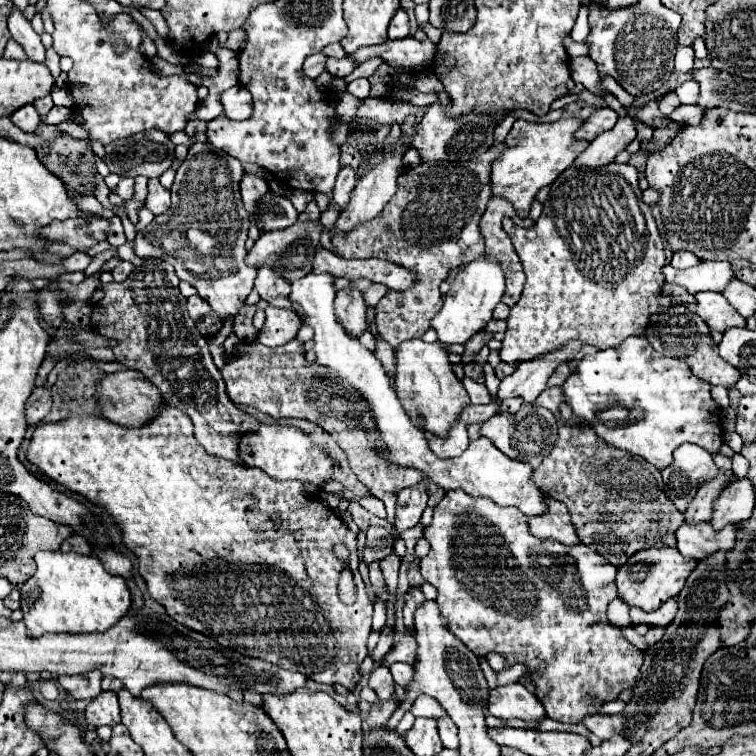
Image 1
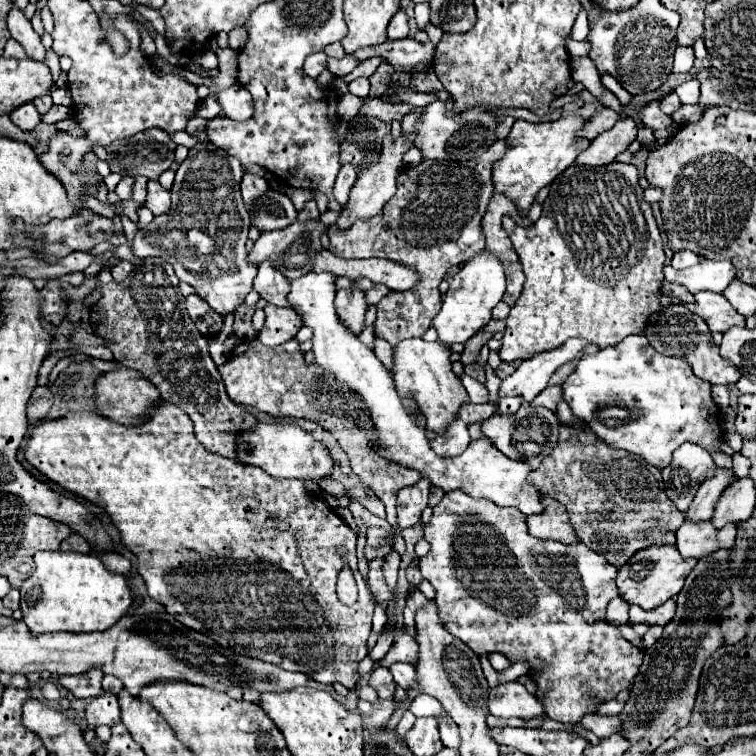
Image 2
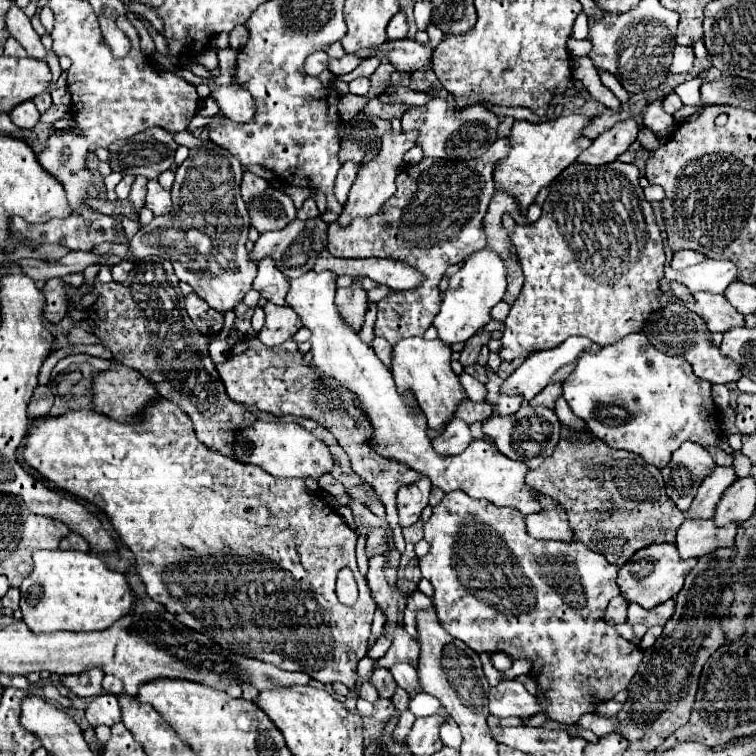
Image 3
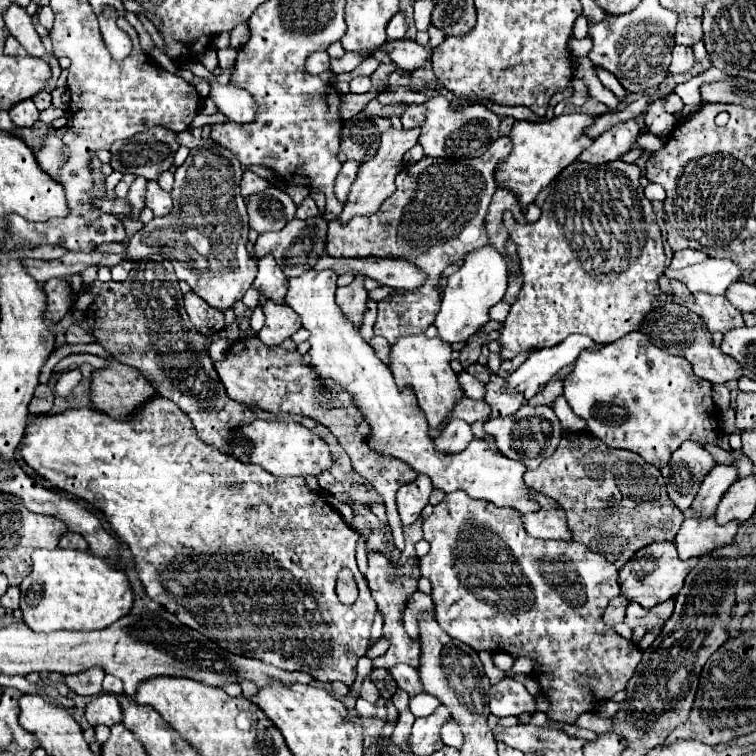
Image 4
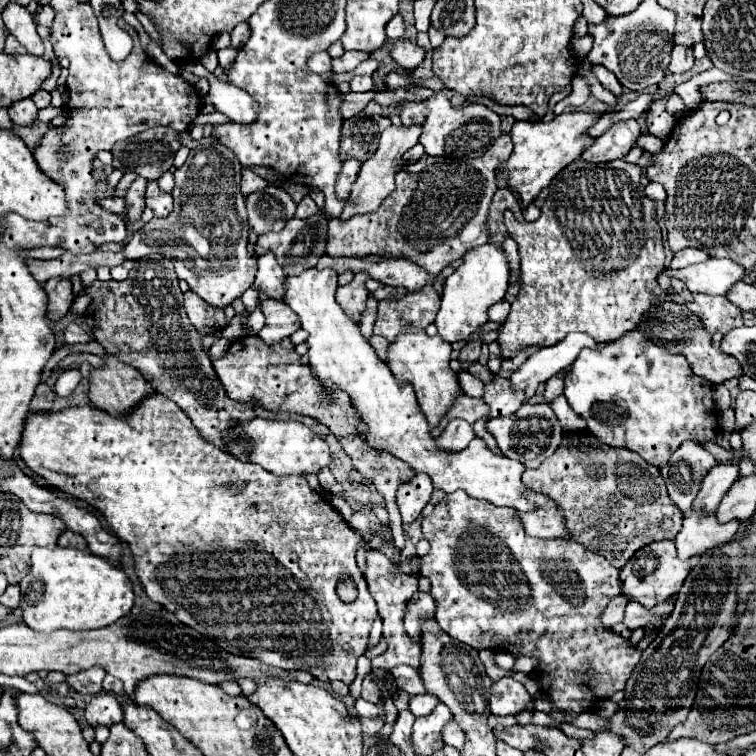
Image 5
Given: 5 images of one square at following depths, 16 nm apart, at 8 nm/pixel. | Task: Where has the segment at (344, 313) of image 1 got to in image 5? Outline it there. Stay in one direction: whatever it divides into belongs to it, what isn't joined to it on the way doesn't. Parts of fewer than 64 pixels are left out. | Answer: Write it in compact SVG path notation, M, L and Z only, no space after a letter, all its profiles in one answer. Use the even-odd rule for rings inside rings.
M358 272L348 286L338 288L338 292L336 292L336 302L342 306L342 310L344 310L356 324L360 324L360 318L362 318L362 312L364 312L366 300L368 300L368 290L366 290L366 286L364 286L366 278L368 278L368 276L366 276L364 272Z

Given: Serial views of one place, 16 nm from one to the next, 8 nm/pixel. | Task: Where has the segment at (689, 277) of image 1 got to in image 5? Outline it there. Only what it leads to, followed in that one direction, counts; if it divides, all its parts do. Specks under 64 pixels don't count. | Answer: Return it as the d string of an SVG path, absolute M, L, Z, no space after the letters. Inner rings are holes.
M708 258L702 264L694 264L694 266L688 266L682 270L668 268L668 274L672 278L682 280L692 294L694 292L726 294L732 284L742 280L744 268L740 268L740 264L736 264L734 260Z

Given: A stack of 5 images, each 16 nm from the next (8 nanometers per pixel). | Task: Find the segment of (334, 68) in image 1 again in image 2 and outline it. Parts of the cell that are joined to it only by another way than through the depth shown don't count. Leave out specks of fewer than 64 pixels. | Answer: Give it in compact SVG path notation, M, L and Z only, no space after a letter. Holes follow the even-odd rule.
M346 54L344 58L336 60L336 58L330 58L328 60L328 72L334 74L334 76L346 76L350 74L354 68L356 68L356 58L352 54Z

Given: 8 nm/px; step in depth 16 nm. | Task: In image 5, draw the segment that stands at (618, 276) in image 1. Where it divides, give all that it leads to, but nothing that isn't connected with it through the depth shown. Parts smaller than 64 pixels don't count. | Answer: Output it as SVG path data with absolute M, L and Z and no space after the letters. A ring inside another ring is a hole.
M576 160L570 166L566 166L554 180L552 180L552 188L550 188L550 196L546 198L544 206L542 206L542 214L536 222L518 222L512 212L504 214L504 224L508 234L512 236L512 240L518 244L518 254L520 254L520 268L522 268L522 286L520 292L516 296L516 300L512 302L512 310L504 322L504 328L500 328L500 350L502 350L502 358L512 358L516 356L520 350L528 348L528 346L554 346L558 342L562 342L570 332L584 332L588 336L592 336L596 342L614 342L618 338L622 338L626 332L632 332L634 328L638 328L642 316L650 310L652 306L652 298L654 298L654 288L658 286L658 274L666 268L664 266L664 246L662 246L662 236L660 236L660 228L656 222L656 212L654 212L654 202L646 198L644 188L640 184L640 174L642 168L638 168L636 164L628 164L624 160L614 160L610 164L602 166L592 166L588 168L586 162Z

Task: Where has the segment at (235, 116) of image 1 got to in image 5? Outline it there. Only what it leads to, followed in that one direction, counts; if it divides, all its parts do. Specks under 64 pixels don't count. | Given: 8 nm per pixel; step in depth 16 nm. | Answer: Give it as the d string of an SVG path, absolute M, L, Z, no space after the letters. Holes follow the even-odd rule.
M206 74L206 78L210 80L210 92L206 100L210 98L212 104L216 104L218 112L226 114L232 122L240 124L252 124L252 120L256 120L258 104L252 100L248 92L244 92L234 84L218 82L214 74Z

